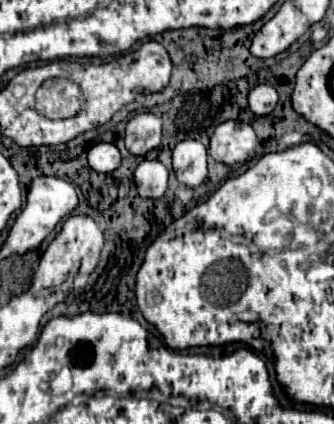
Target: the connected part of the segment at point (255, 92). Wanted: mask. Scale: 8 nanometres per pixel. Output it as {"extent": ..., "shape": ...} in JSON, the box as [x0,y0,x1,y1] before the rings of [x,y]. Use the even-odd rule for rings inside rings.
{"extent":[248,85,278,115],"shape":[[[256,85],[248,95],[248,105],[254,115],[268,115],[278,103],[278,93],[272,85]]]}

